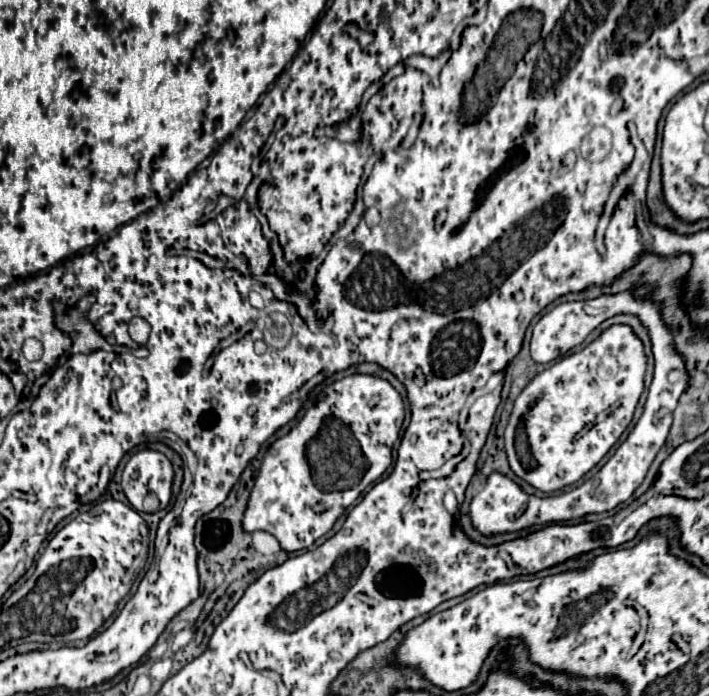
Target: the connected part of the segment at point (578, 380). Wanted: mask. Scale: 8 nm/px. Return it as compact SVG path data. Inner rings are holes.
M627 324L609 326L581 352L577 352L573 356L565 356L559 362L555 362L553 366L545 368L517 396L515 408L513 408L509 424L505 428L505 452L509 456L511 470L519 478L525 476L523 480L527 480L531 486L535 486L543 492L555 492L569 484L579 482L595 464L599 464L599 460L611 450L611 446L619 440L619 436L631 424L635 406L645 388L645 372L647 372L647 356L645 356L643 342L633 332L633 328ZM521 419L524 419L525 430L529 436L529 446L531 446L533 458L535 458L535 464L531 464L531 466L521 464L521 460L515 452L515 444L513 444L515 428Z

